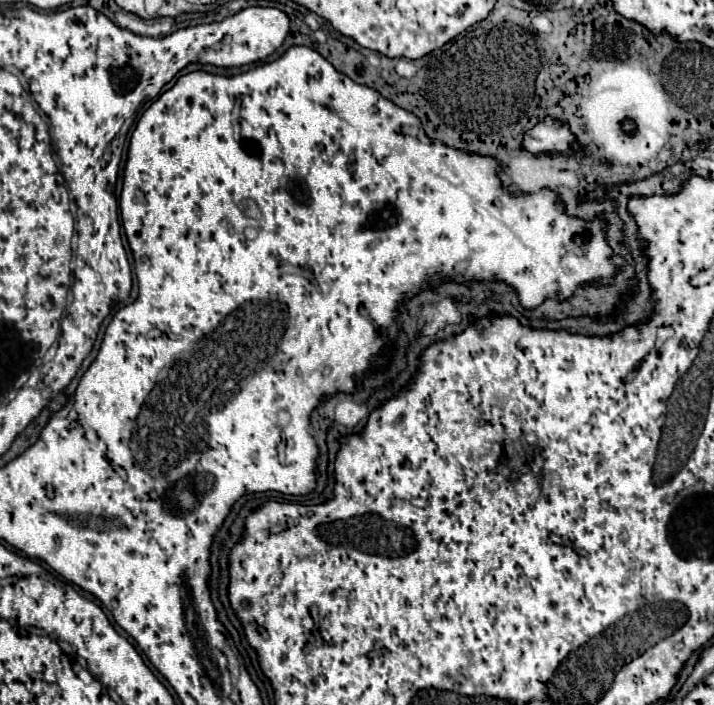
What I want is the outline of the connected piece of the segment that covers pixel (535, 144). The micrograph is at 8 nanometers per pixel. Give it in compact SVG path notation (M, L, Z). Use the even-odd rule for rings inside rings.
M545 119L543 123L535 125L531 131L525 133L523 143L531 153L539 153L539 151L559 153L573 143L573 133L565 123Z

